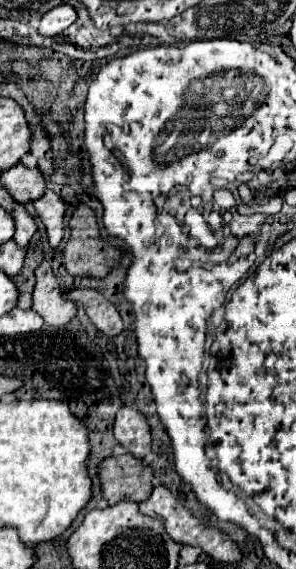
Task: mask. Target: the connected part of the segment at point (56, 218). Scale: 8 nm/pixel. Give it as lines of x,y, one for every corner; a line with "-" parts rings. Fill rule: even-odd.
45,190
45,194
33,202
33,208
37,212
37,216
41,218
41,222
47,228
47,242
51,248
57,248
57,244
63,238
63,214
65,214
65,204
59,198
59,194
55,194
53,190

